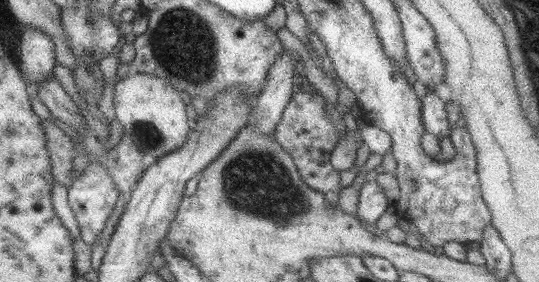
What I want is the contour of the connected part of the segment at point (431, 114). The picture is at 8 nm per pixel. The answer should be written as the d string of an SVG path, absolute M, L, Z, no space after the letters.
M420 90L420 94L424 128L434 136L449 138L452 128L445 111L446 103L433 90Z

